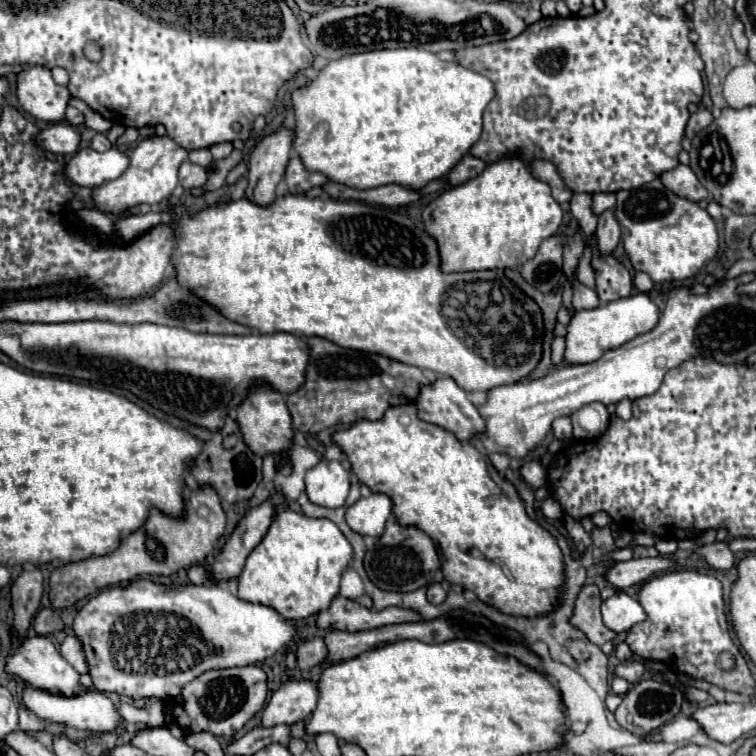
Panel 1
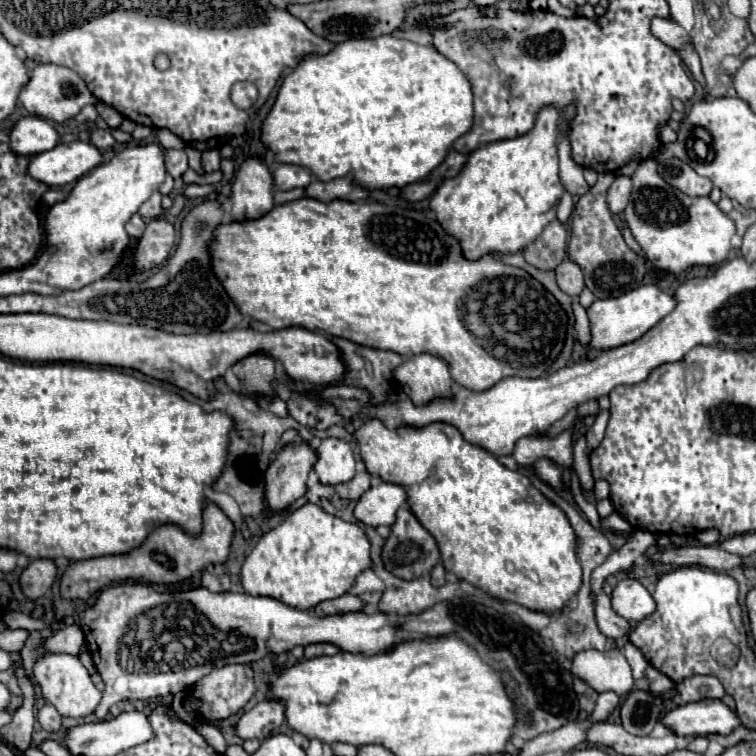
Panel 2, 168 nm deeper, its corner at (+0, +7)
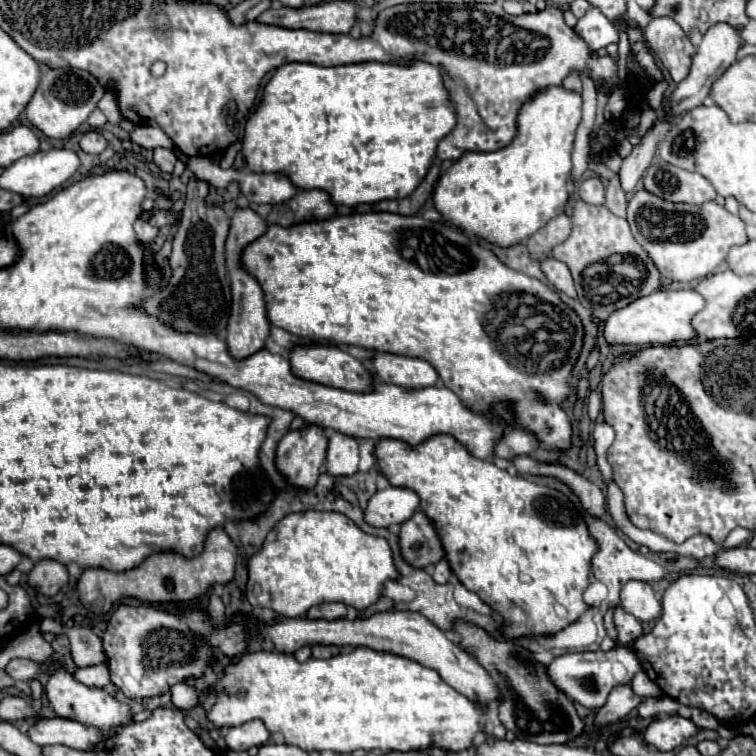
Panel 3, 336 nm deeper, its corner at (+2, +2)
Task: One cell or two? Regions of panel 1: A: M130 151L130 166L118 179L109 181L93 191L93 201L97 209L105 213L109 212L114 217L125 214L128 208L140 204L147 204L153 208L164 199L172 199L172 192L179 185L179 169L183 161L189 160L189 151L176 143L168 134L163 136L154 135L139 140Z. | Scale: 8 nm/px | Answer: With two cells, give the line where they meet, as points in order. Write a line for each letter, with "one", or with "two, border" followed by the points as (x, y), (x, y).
A: one

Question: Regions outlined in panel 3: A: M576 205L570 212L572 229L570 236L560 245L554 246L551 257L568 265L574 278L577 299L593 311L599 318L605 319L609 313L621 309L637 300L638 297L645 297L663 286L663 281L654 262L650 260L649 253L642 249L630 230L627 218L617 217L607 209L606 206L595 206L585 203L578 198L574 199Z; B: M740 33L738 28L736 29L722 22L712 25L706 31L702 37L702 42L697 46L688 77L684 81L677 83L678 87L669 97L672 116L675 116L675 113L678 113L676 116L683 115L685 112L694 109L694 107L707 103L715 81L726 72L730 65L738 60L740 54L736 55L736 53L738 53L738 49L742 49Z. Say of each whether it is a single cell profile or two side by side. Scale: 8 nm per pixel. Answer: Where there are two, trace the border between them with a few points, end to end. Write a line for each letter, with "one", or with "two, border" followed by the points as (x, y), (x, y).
A: one
B: one

